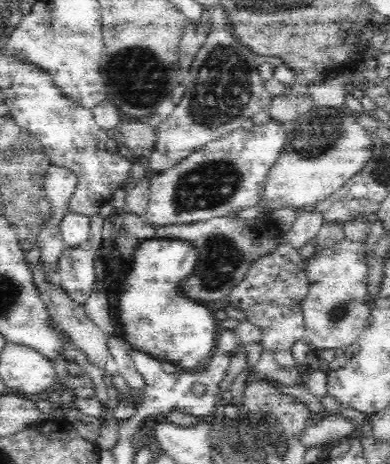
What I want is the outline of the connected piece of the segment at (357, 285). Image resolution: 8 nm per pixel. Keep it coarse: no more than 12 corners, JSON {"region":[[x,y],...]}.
{"region":[[365,244],[307,263],[303,342],[336,350],[367,327]]}

